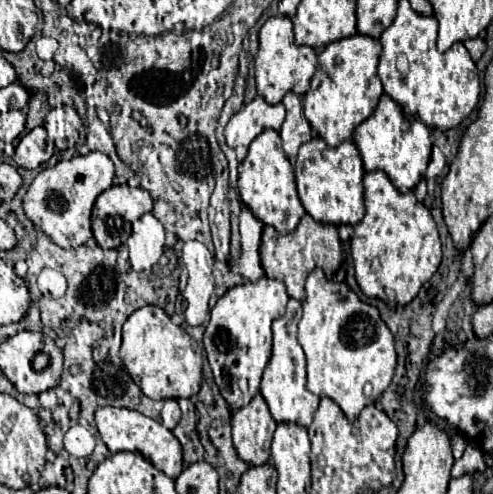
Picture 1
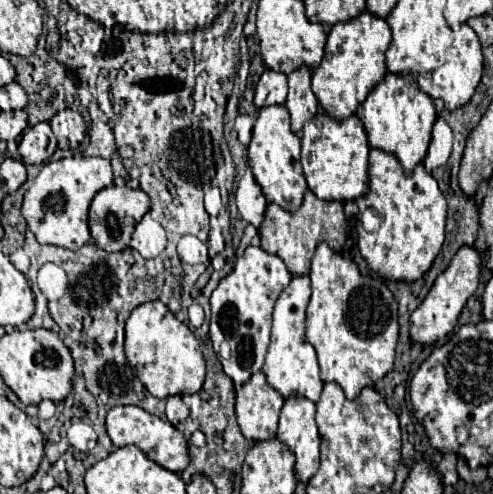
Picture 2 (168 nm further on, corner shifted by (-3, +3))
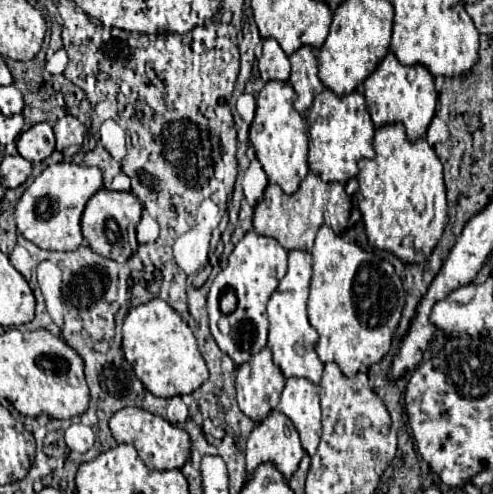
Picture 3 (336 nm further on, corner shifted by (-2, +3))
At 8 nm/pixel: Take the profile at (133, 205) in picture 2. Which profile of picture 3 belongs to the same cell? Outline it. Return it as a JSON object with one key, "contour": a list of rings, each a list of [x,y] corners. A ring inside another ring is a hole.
{"contour":[[[100,189],[86,205],[82,213],[82,235],[88,241],[90,249],[114,259],[114,261],[126,261],[138,247],[136,243],[136,225],[142,215],[142,203],[134,193],[126,191],[110,191],[110,189]]]}

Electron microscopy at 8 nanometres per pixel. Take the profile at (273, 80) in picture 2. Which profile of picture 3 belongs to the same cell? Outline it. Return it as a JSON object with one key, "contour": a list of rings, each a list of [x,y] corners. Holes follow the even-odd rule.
{"contour":[[[264,39],[262,57],[258,59],[260,77],[264,83],[268,81],[288,81],[290,75],[290,63],[286,53],[280,49],[280,45],[272,39]]]}

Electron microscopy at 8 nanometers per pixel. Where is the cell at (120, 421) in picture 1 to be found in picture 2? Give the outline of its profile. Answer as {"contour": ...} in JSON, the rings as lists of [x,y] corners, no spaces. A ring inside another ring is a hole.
{"contour":[[[117,405],[107,413],[107,433],[115,447],[123,445],[137,445],[151,461],[161,465],[163,469],[169,469],[173,473],[181,473],[189,465],[189,451],[187,451],[187,439],[181,431],[177,431],[169,421],[161,421],[159,417],[147,413],[141,407],[135,405]]]}

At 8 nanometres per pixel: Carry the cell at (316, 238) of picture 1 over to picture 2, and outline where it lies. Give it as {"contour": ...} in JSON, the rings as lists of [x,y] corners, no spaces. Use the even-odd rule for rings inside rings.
{"contour":[[[307,191],[301,207],[293,213],[281,209],[279,205],[269,203],[265,211],[265,219],[259,229],[259,237],[261,237],[261,247],[267,253],[279,255],[293,275],[301,275],[301,273],[309,273],[311,257],[321,241],[327,241],[329,247],[333,247],[333,251],[343,249],[347,239],[345,227],[347,227],[347,217],[343,213],[341,201],[321,201],[313,191]]]}

